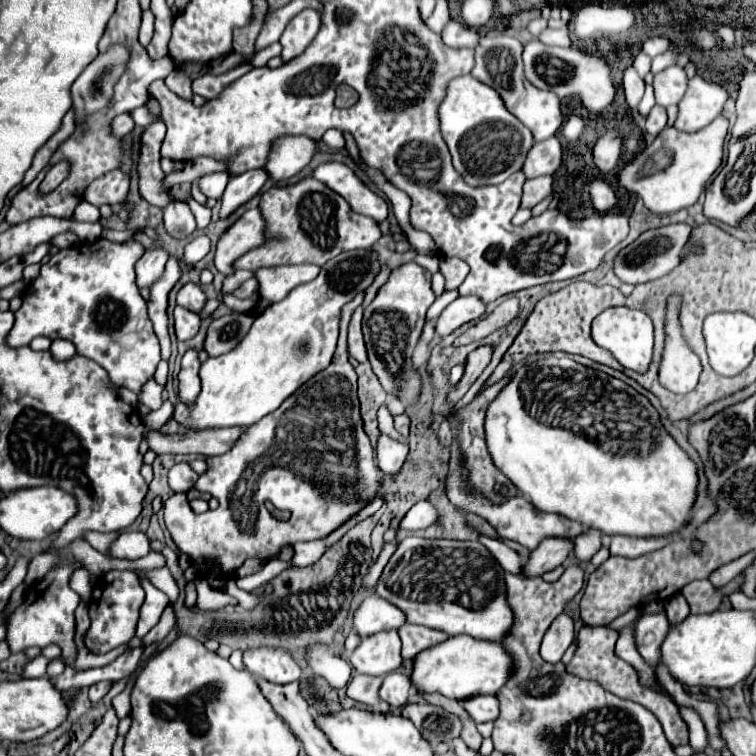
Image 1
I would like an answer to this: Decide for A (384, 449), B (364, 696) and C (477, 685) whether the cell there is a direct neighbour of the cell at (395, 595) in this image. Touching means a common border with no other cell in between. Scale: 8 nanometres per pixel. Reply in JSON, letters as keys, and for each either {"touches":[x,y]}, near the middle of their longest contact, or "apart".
{"A":"apart","B":"apart","C":{"touches":[475,637]}}

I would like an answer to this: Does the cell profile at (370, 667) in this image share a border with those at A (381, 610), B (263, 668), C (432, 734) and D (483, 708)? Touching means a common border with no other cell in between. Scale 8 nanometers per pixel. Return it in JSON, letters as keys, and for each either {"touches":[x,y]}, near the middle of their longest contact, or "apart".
{"A":{"touches":[379,631]},"B":"apart","C":"apart","D":"apart"}

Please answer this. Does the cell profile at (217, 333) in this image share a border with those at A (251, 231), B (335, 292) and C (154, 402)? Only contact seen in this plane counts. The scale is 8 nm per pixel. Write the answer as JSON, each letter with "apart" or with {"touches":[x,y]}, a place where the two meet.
{"A":"apart","B":{"touches":[238,341]},"C":"apart"}

